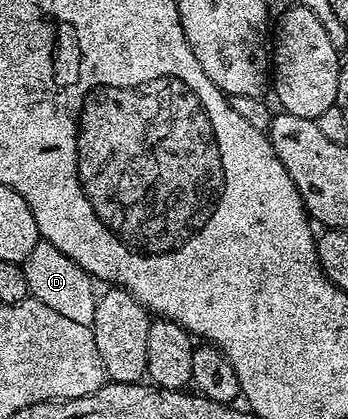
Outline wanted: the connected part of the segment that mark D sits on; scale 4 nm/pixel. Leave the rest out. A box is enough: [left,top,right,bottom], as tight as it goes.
[21,239,97,327]

